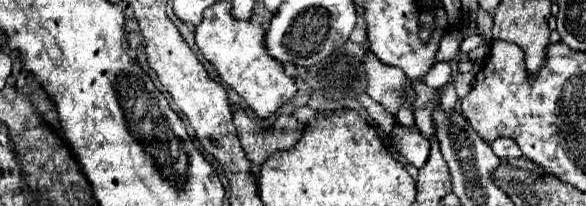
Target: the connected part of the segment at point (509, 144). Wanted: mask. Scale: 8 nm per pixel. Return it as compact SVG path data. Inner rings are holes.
M506 137L492 141L490 147L492 147L492 151L494 151L500 159L510 159L510 157L520 157L520 155L522 155L520 149L518 149L518 145L516 145L516 141L506 139Z

